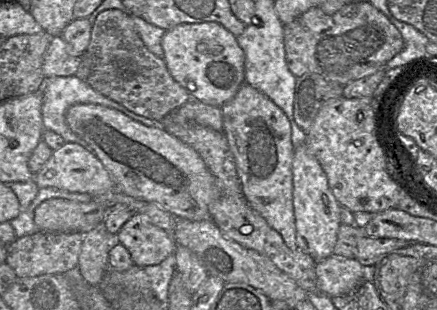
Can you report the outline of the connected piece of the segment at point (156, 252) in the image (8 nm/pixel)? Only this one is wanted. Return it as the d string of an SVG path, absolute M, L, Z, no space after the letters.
M134 213L115 236L115 241L120 242L129 251L134 264L140 267L160 264L177 249L172 234L152 224L146 215L141 213Z

